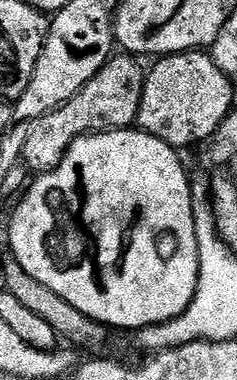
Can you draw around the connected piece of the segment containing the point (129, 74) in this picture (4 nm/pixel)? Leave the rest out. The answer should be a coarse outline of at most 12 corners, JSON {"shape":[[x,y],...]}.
{"shape":[[114,54],[27,130],[21,155],[49,172],[80,136],[137,123],[146,69]]}

